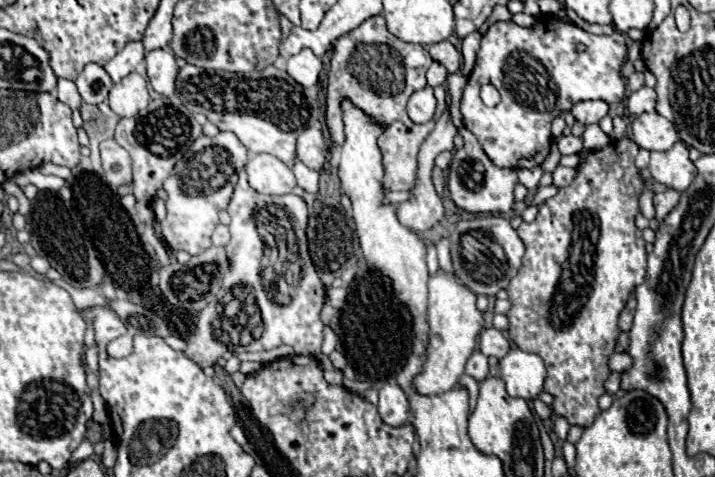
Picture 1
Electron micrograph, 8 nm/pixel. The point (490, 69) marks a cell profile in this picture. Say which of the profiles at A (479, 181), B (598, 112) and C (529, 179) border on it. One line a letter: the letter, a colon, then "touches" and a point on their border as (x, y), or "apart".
A: touches (487, 154)
B: touches (589, 99)
C: touches (528, 167)

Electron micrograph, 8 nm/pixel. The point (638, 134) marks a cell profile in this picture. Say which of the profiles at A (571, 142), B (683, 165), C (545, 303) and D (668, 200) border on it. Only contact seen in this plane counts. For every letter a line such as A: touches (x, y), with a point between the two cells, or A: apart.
A: apart
B: touches (664, 150)
C: touches (634, 141)
D: apart

